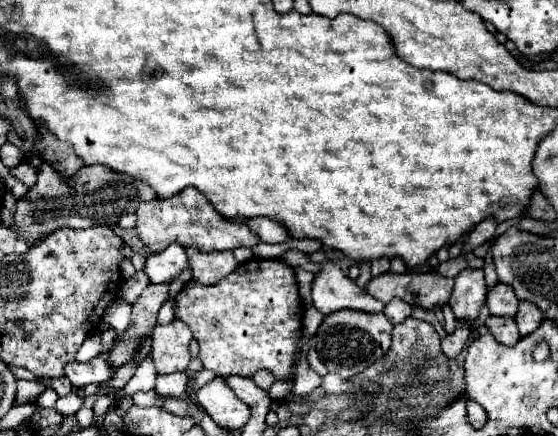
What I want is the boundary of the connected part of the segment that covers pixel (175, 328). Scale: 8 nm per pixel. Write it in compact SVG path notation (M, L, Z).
M173 321L169 325L159 325L153 331L153 349L151 357L155 361L157 373L175 373L187 371L191 353L191 329L183 321Z

